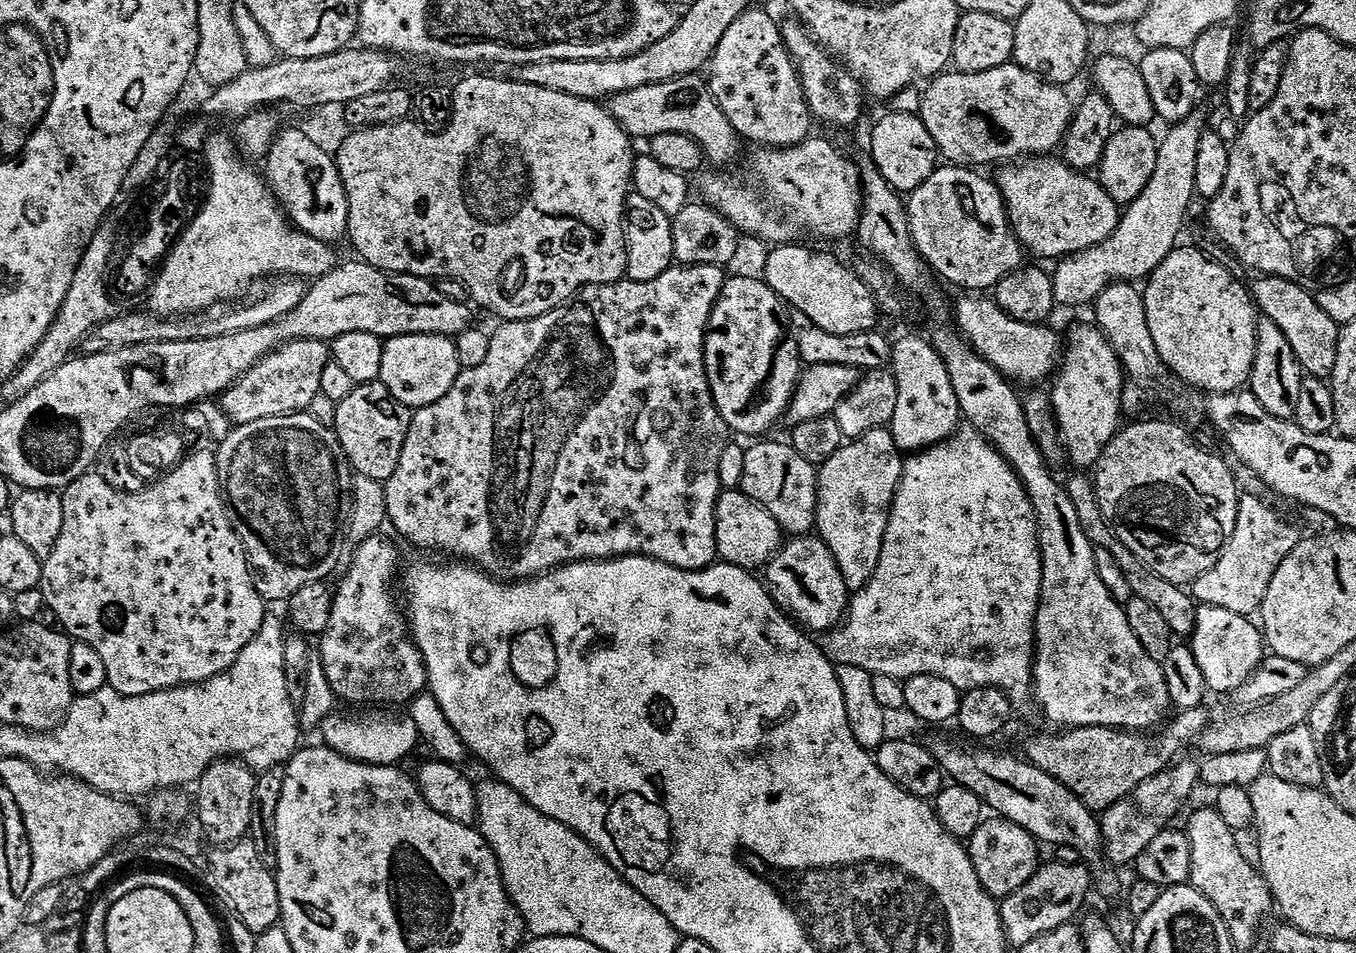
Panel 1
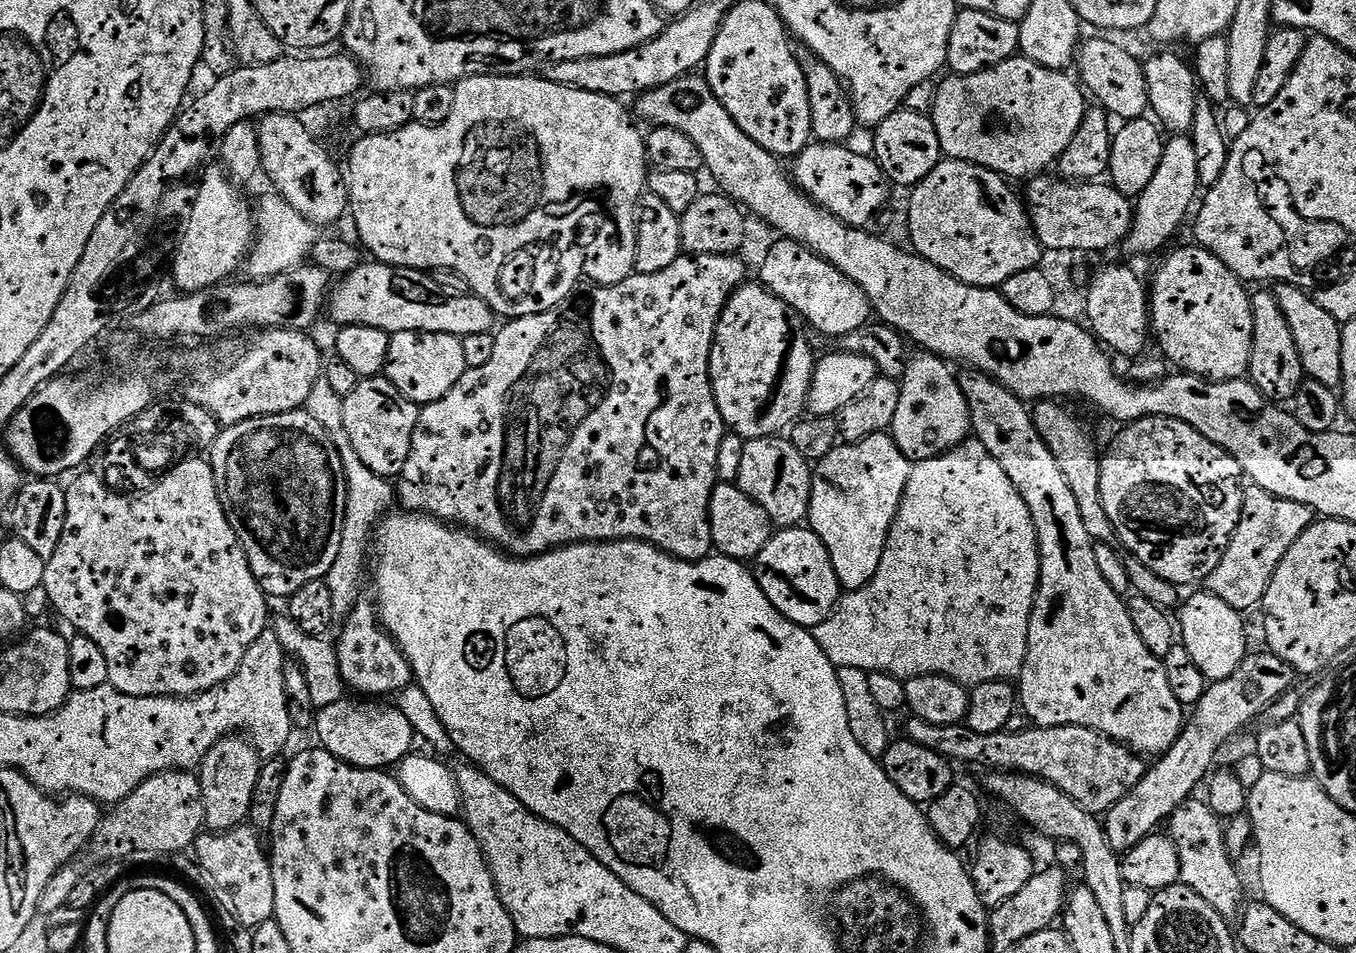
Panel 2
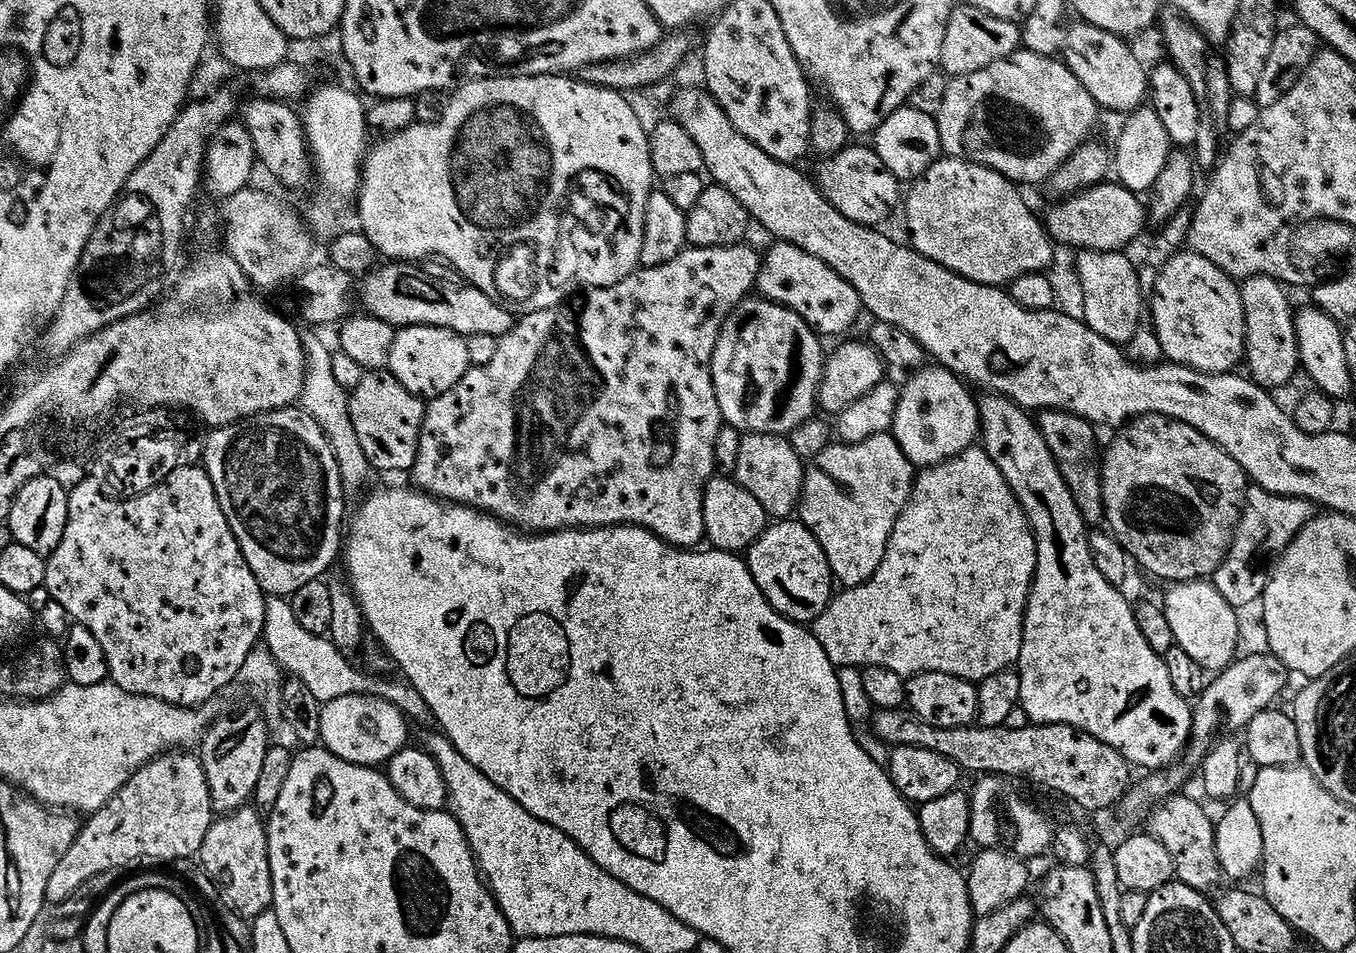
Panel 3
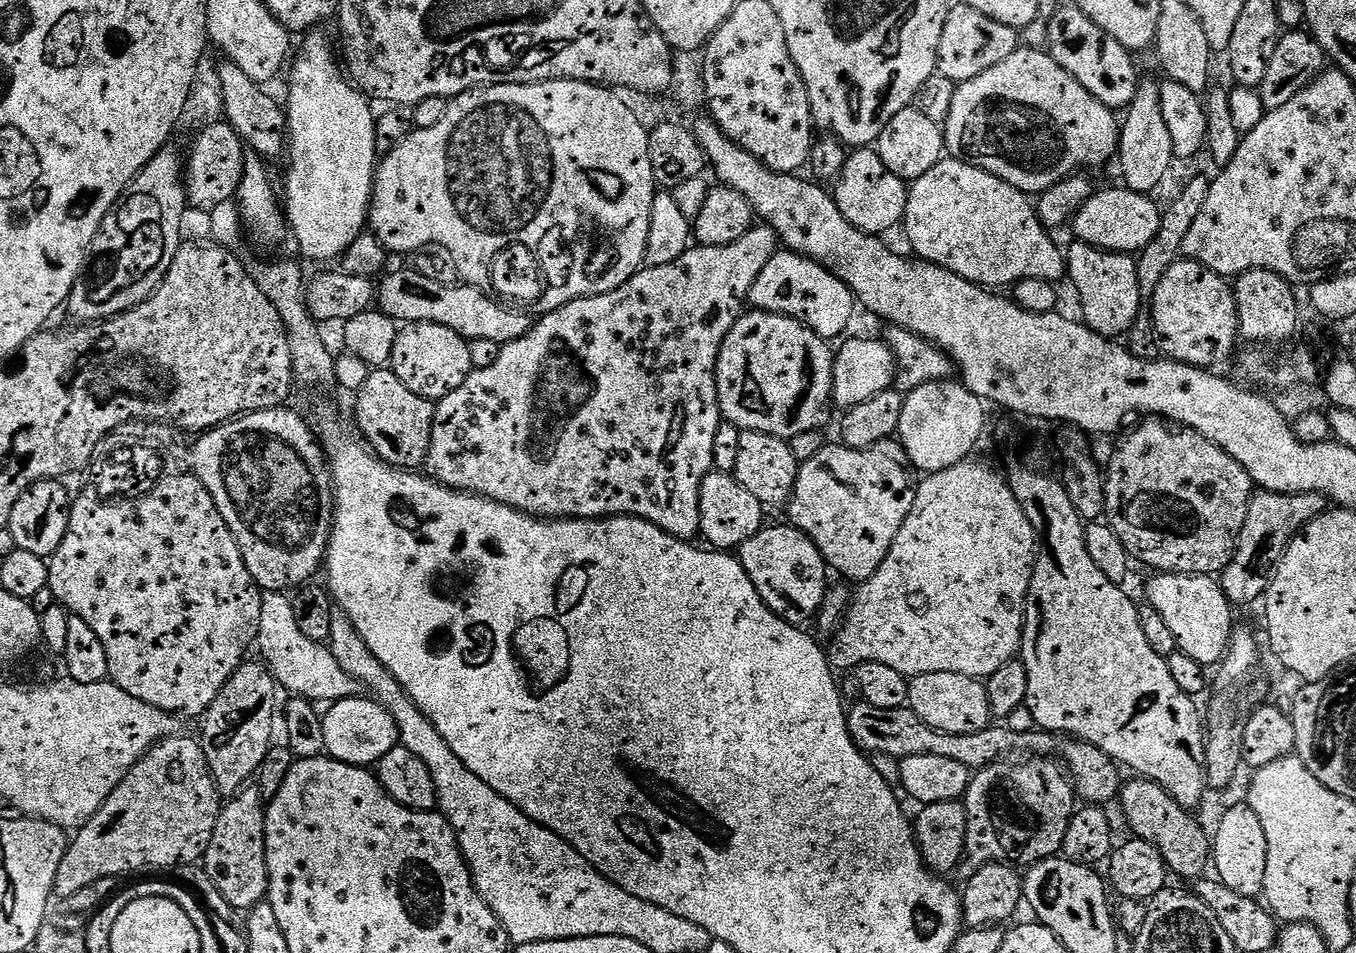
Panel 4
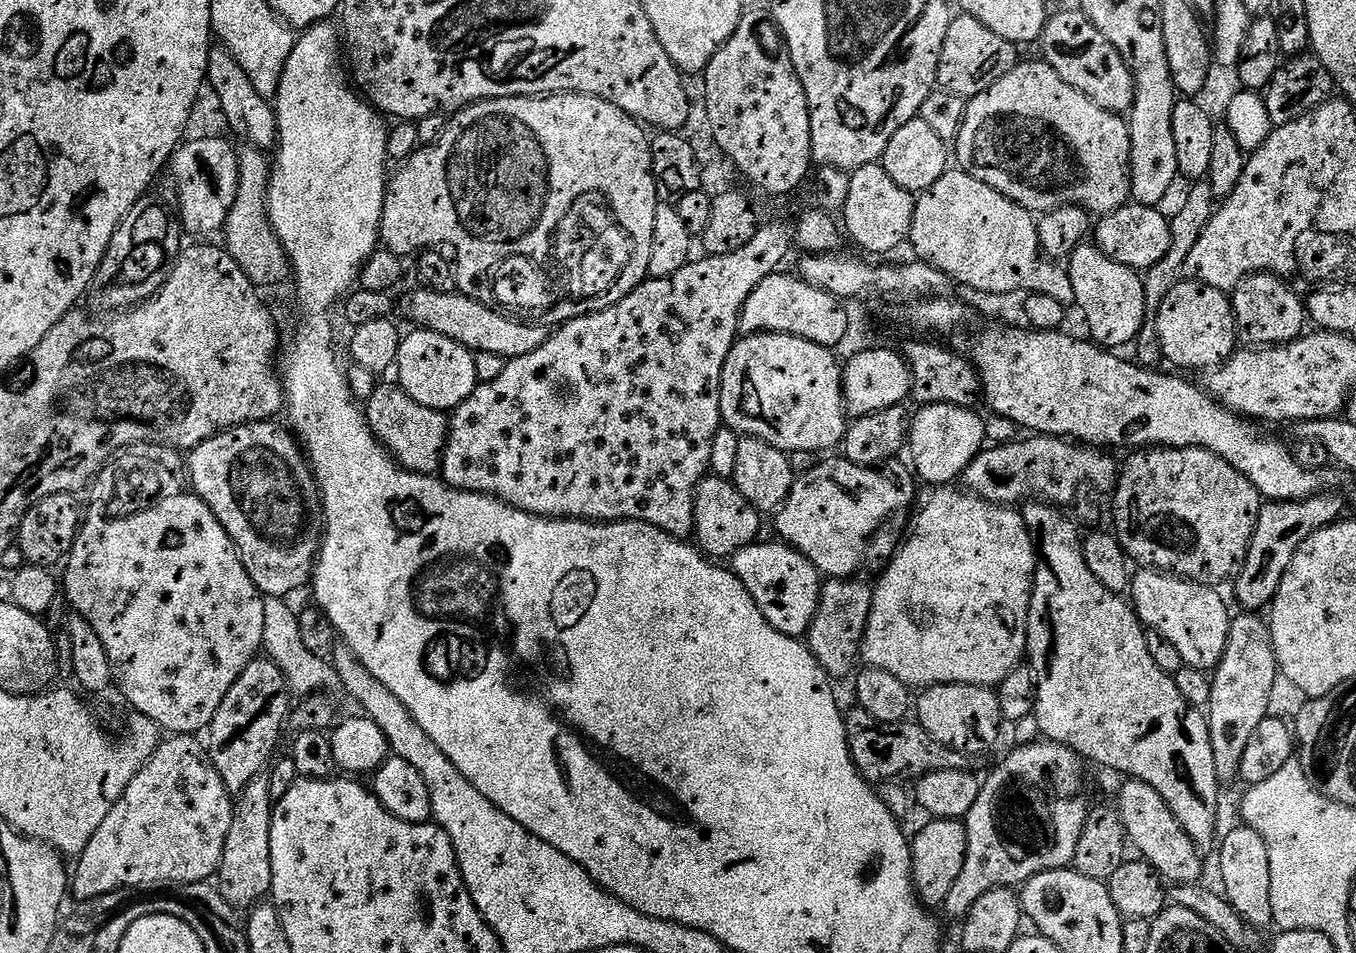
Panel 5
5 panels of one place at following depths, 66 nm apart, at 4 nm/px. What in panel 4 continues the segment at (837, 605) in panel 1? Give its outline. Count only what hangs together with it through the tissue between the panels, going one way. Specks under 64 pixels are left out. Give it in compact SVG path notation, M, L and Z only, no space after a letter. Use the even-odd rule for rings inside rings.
M784 524L777 528L765 526L755 532L745 544L740 545L738 559L746 574L750 574L750 582L754 582L768 609L788 624L804 626L807 620L815 618L819 608L821 611L825 607L830 587L830 569L818 546L814 546L805 532Z

